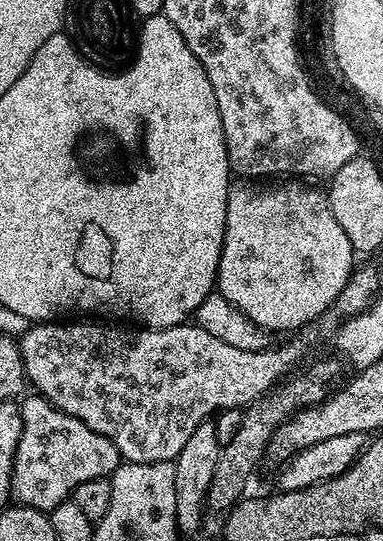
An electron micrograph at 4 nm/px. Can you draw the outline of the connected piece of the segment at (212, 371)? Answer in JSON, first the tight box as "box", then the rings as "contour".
{"box":[18,321,311,463],"contour":[[[39,321],[18,336],[27,382],[54,407],[69,413],[69,417],[77,417],[77,421],[89,425],[101,437],[109,437],[129,463],[172,462],[181,453],[185,441],[193,437],[197,425],[230,407],[246,408],[280,382],[311,347],[309,340],[291,337],[280,347],[268,345],[261,351],[237,349],[213,337],[213,333],[205,333],[205,329],[191,321],[154,329],[63,322],[67,321]]]}

